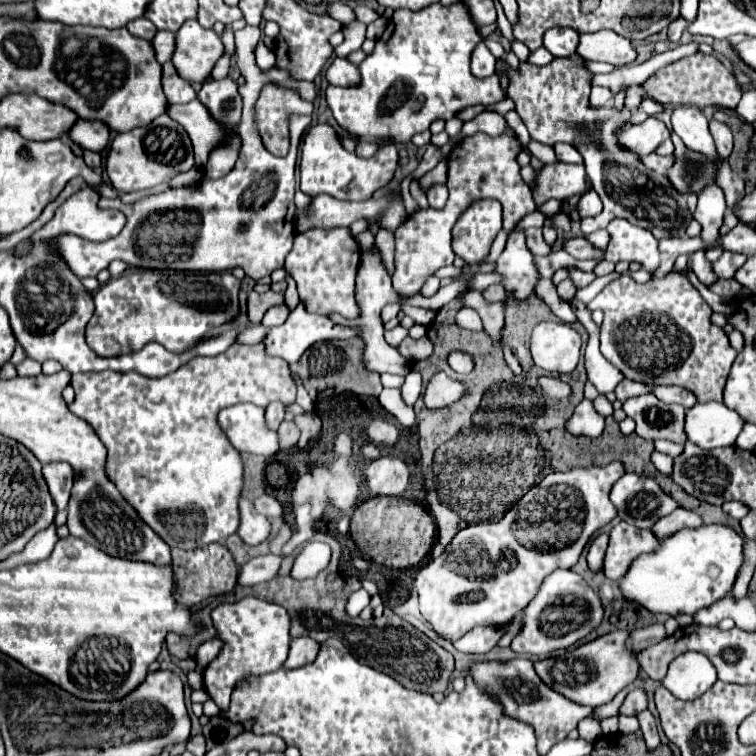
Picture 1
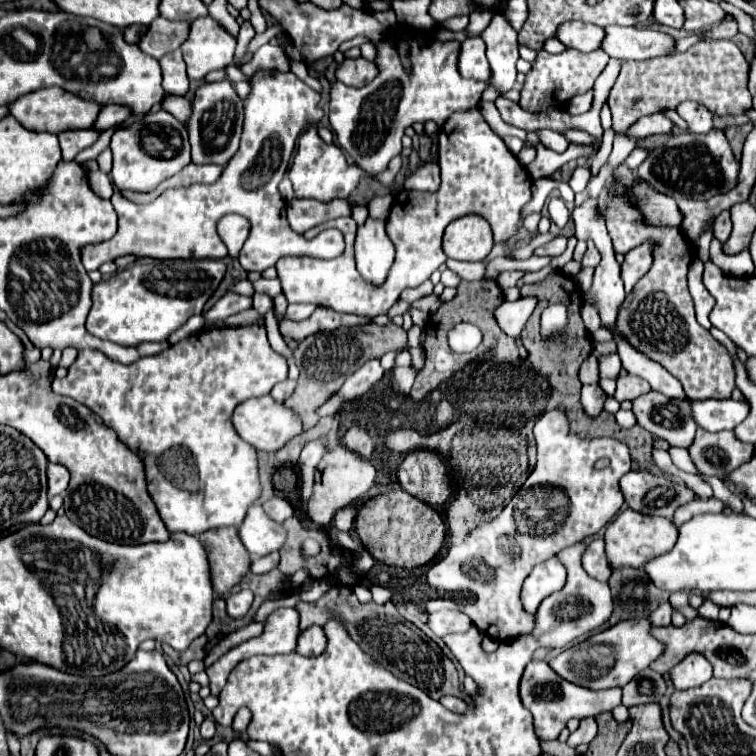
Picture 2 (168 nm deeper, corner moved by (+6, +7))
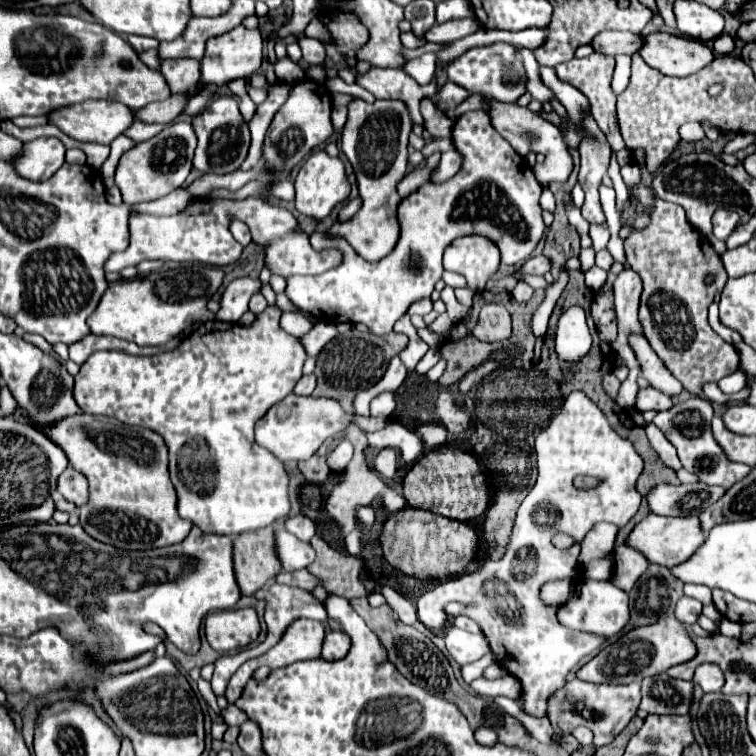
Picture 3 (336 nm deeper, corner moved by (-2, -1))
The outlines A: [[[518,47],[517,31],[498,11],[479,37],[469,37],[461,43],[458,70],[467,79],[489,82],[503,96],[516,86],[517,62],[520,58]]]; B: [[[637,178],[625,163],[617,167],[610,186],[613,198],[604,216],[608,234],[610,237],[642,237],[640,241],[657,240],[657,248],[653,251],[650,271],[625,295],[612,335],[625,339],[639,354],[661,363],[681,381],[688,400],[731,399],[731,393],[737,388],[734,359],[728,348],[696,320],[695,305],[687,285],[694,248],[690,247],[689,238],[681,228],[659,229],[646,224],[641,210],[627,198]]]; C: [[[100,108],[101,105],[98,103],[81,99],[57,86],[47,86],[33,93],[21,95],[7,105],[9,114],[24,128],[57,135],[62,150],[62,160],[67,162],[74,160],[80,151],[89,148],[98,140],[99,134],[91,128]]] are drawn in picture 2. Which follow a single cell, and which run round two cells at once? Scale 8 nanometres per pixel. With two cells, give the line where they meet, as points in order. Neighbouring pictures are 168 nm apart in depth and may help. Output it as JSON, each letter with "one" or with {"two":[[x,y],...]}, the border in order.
{"A":{"two":[[480,36],[485,45],[484,54],[490,72],[489,81]]},"B":"one","C":{"two":[[90,128],[62,131],[57,136]]}}

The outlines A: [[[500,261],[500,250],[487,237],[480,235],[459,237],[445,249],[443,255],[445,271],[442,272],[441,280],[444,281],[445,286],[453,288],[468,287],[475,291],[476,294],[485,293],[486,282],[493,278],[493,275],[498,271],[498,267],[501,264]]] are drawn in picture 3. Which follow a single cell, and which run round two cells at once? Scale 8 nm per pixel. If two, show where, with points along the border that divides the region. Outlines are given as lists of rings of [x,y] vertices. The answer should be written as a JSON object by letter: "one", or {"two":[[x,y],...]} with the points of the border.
{"A":{"two":[[445,270],[453,271],[463,277],[467,286]]}}

